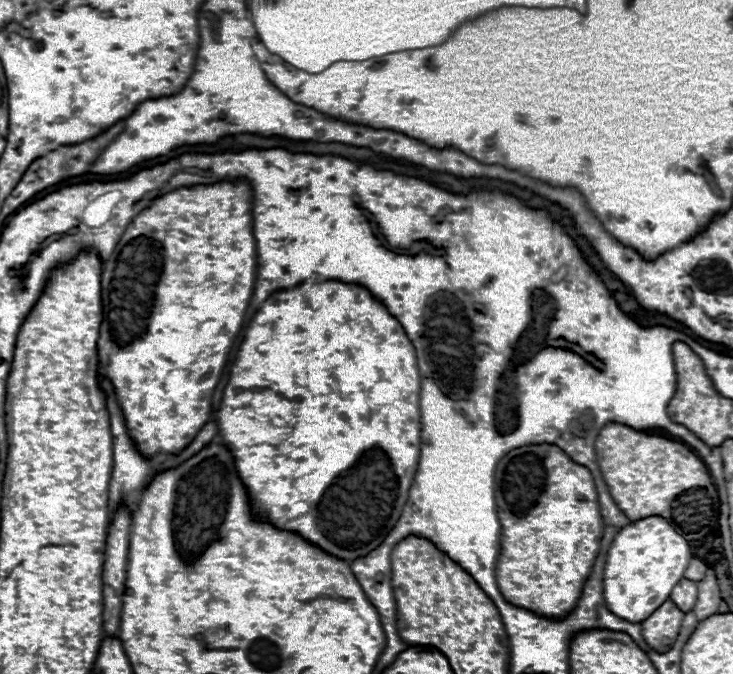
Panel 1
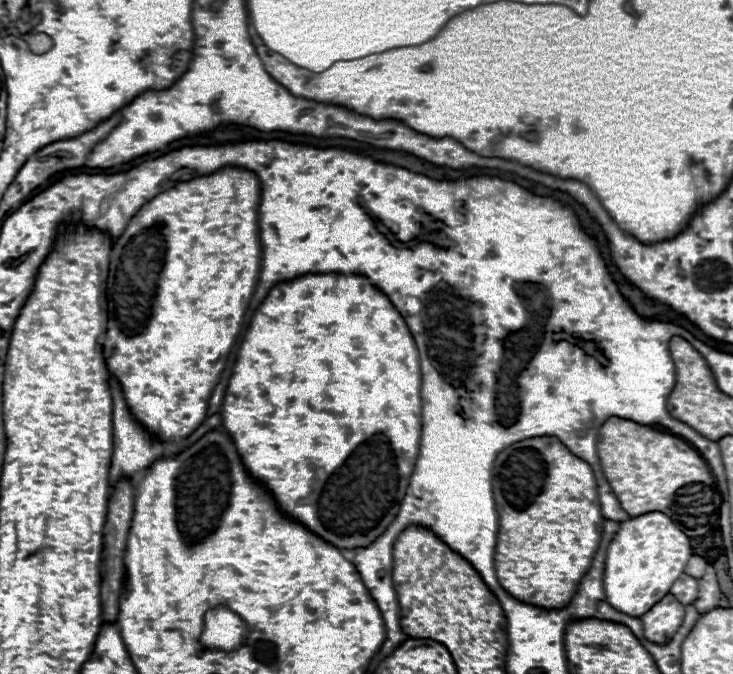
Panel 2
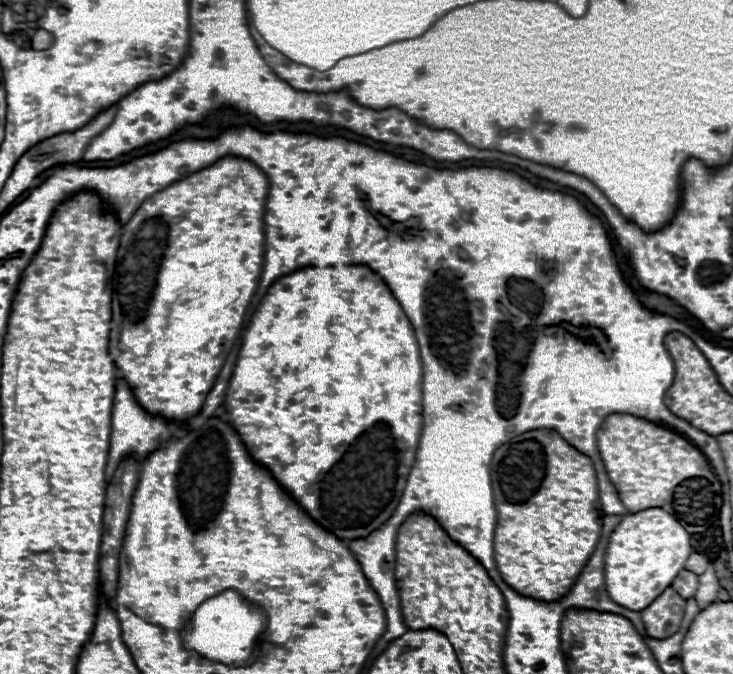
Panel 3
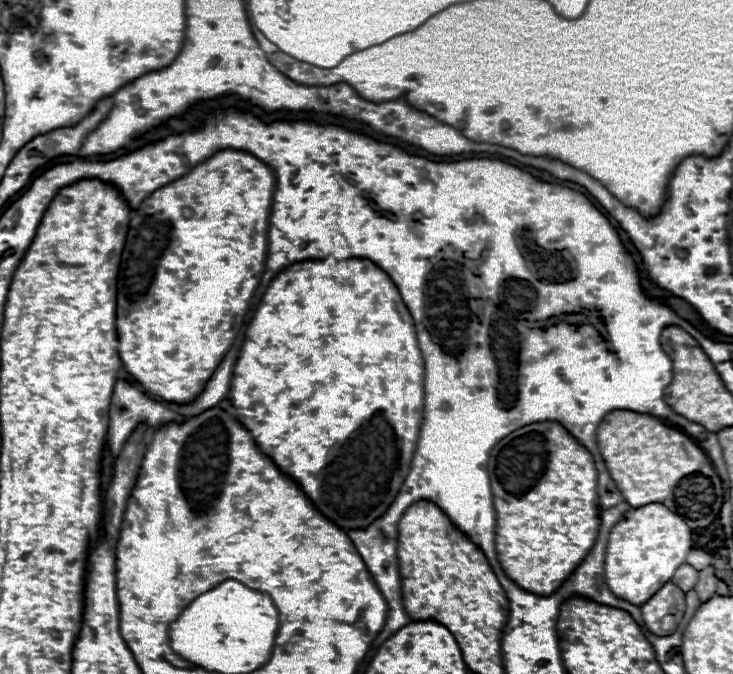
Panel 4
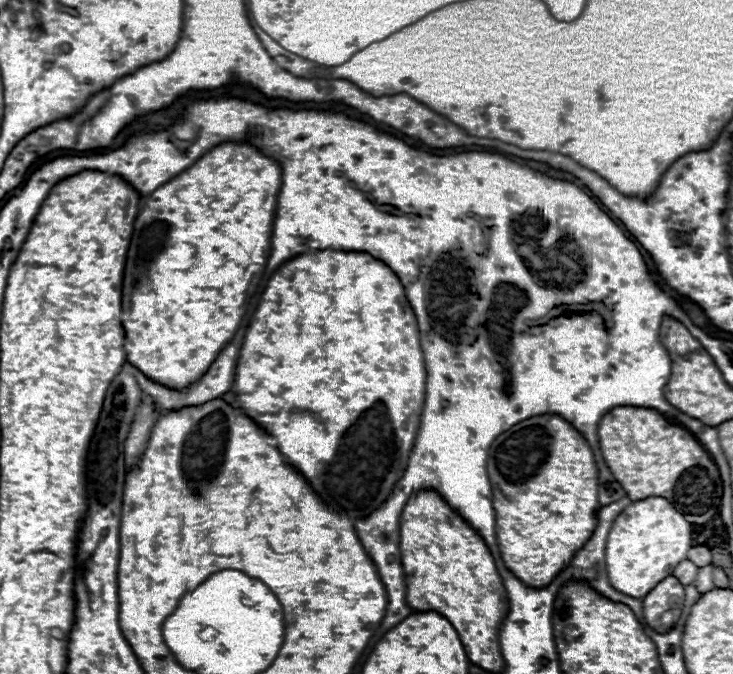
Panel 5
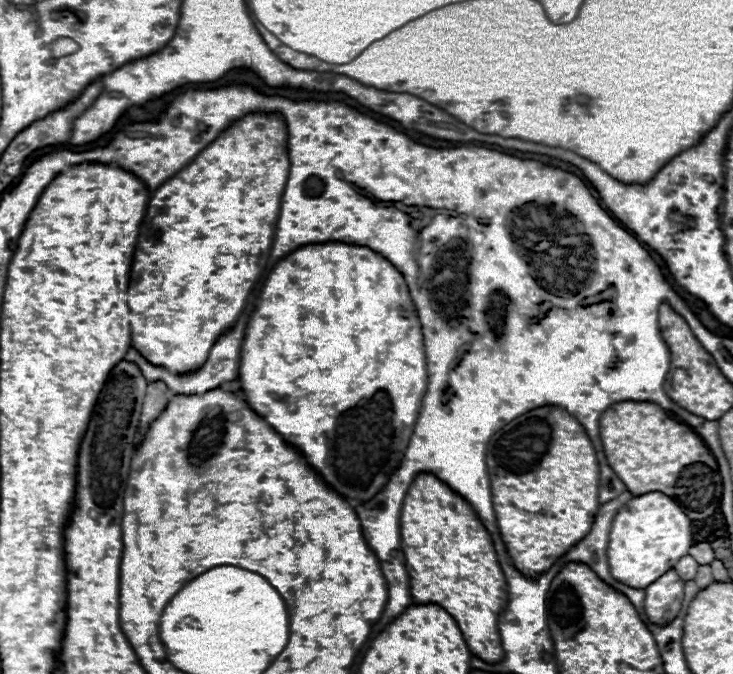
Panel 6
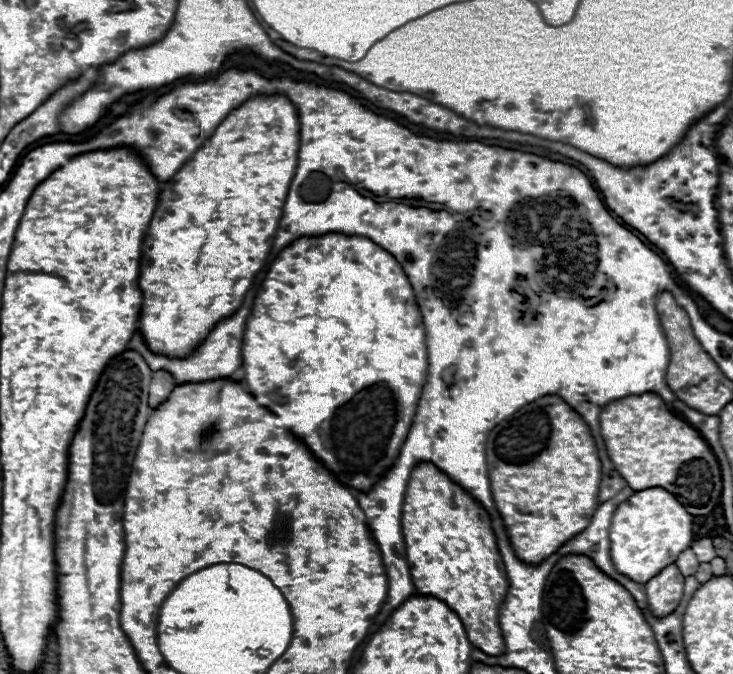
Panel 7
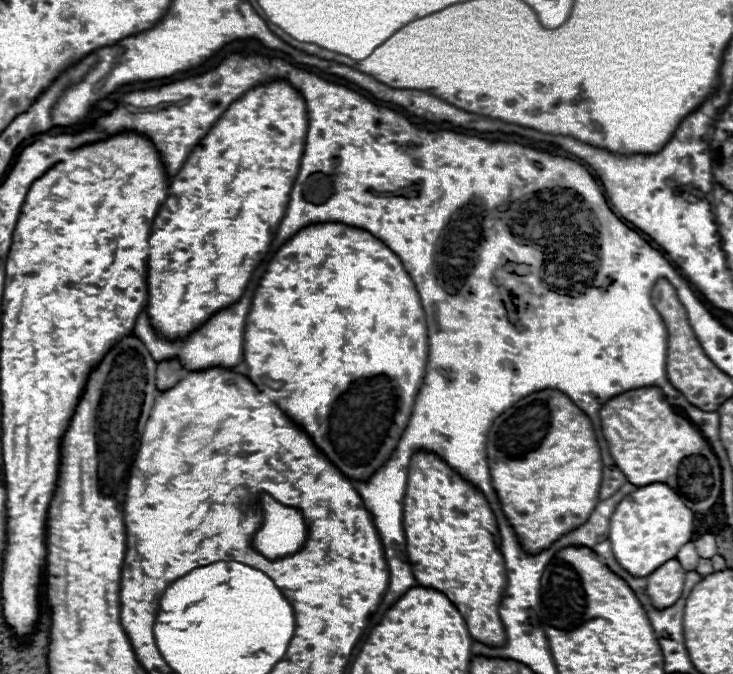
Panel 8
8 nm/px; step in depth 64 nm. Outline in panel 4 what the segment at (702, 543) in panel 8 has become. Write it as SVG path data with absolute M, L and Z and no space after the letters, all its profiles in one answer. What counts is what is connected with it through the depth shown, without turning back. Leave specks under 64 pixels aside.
M692 550L688 554L688 560L686 560L690 566L694 566L696 570L702 570L702 568L708 568L710 566L710 554L706 554L704 550Z

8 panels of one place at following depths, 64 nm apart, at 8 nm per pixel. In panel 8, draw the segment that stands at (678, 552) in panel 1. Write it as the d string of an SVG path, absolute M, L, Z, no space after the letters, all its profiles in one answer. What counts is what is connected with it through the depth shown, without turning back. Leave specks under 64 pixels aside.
M648 484L628 494L610 518L612 552L622 568L634 576L648 576L658 566L676 558L678 550L692 538L694 512L668 484Z

